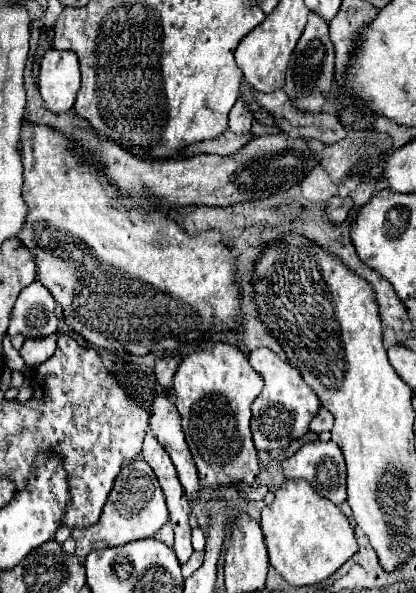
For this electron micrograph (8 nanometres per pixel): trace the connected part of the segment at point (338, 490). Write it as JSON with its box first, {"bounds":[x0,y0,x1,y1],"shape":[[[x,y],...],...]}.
{"bounds":[282,440,346,506],"shape":[[[322,440],[306,442],[294,456],[282,462],[282,472],[288,480],[292,478],[306,480],[320,496],[328,498],[336,506],[342,506],[342,502],[346,502],[346,466],[344,466],[340,448],[332,440],[330,442],[322,442]]]}

